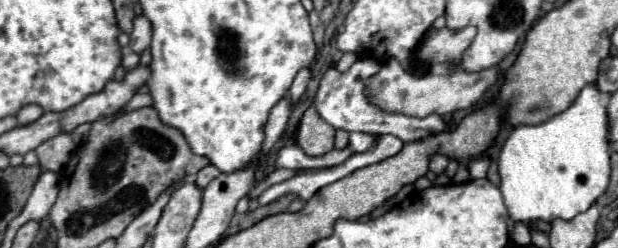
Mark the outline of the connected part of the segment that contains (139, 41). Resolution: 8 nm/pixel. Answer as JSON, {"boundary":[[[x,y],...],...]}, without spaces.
{"boundary":[[[137,16],[133,22],[133,32],[131,32],[131,42],[129,48],[137,54],[147,50],[151,44],[151,22],[147,22],[145,16]]]}

